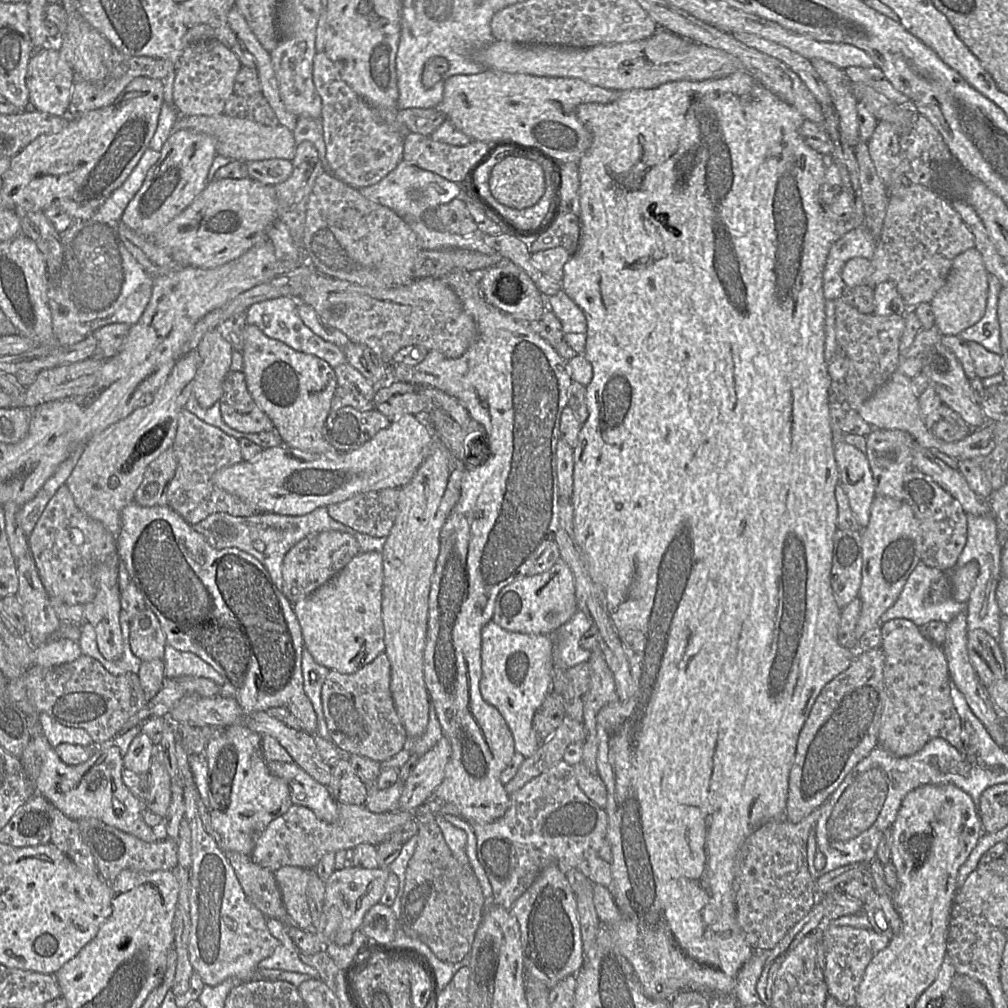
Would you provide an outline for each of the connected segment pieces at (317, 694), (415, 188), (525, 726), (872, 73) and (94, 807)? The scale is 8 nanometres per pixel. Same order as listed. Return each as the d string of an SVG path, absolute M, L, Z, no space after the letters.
M305 647L302 651L301 667L304 692L307 698L310 700L317 716L317 734L327 740L329 733L322 713L321 687L330 670L318 664Z
M400 161L397 166L389 172L378 183L358 189L359 193L366 199L385 206L402 218L417 235L419 245L423 250L440 249L466 249L478 251L484 254L496 253L489 247L484 234L476 232L461 236L449 232L441 232L428 227L422 220L422 214L426 210L432 210L439 205L449 203L461 195L460 184L450 182L441 176Z
M493 620L481 631L482 698L494 706L506 721L515 745L515 752L532 756L541 744L533 725L533 717L552 689L555 672L554 643L551 635L510 632Z
M858 66L847 67L844 69L844 73L851 83L862 83L871 86L890 102L903 104L910 101L907 96L896 90L885 79L883 71L877 66L868 68Z
M41 734L30 738L19 760L36 791L66 817L75 821L96 818L146 842L158 840L156 829L143 820L145 802L134 796L122 780L123 757L116 746L100 747L88 761L67 765L56 754L46 736Z

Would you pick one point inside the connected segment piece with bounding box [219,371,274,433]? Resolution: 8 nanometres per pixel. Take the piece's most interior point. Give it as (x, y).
(239, 411)

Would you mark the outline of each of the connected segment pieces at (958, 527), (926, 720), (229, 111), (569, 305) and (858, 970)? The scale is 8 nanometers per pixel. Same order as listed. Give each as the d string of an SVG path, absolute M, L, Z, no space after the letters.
M915 469L910 470L904 477L904 501L911 507L920 525L922 534L921 561L925 565L945 573L952 571L956 567L958 557L967 541L967 514L960 503L931 477Z
M896 618L893 620L888 620L884 623L880 623L881 635L882 635L882 645L881 649L884 653L884 670L883 670L883 707L881 719L879 722L878 730L878 744L883 747L885 750L890 752L896 757L907 757L912 756L918 751L920 751L925 744L933 738L943 738L947 742L951 743L954 747L963 752L966 757L966 749L961 747L960 742L960 733L961 733L961 719L955 708L953 698L951 695L951 681L948 671L948 663L946 656L940 645L936 645L929 639L926 639L919 629L919 627L914 624L912 621L905 618Z
M234 93L226 101L223 115L248 119L265 126L278 125L278 119L261 93L239 96Z
M562 289L547 298L547 309L558 317L564 333L586 333L587 321L583 311Z
M824 923L821 930L822 945L825 956L824 979L827 984L828 995L834 997L841 1005L855 1006L856 991L861 983L865 970L873 957L888 943L889 938L876 933L872 928L864 929L846 925Z

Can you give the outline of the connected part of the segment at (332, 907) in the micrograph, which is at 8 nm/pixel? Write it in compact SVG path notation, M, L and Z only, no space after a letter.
M351 867L332 873L325 882L323 913L317 927L314 927L314 934L323 947L328 944L345 946L351 942L354 932L360 929L366 913L380 902L389 874L388 868L381 867Z

